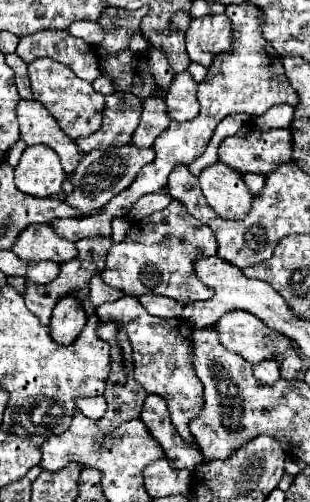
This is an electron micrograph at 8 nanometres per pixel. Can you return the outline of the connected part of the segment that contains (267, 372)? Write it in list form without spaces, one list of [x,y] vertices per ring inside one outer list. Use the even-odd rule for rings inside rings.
[[[264,360],[254,366],[254,376],[260,384],[274,384],[280,378],[278,364],[274,360]]]

